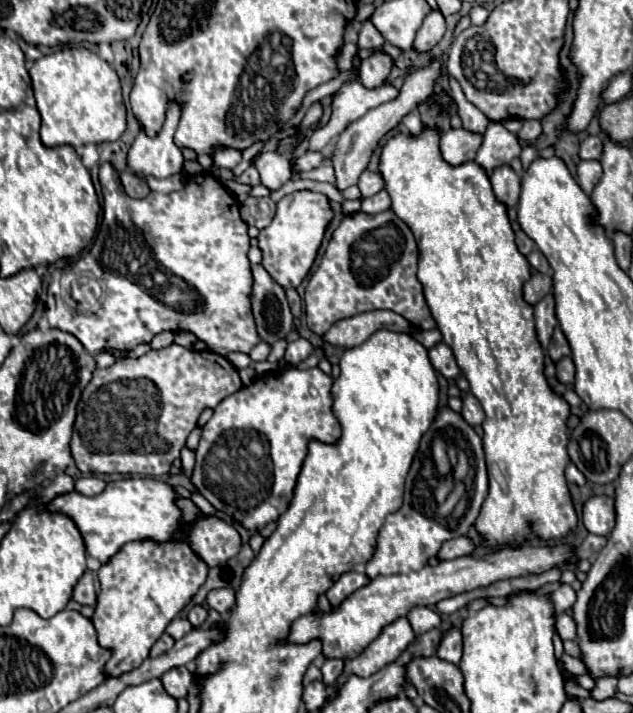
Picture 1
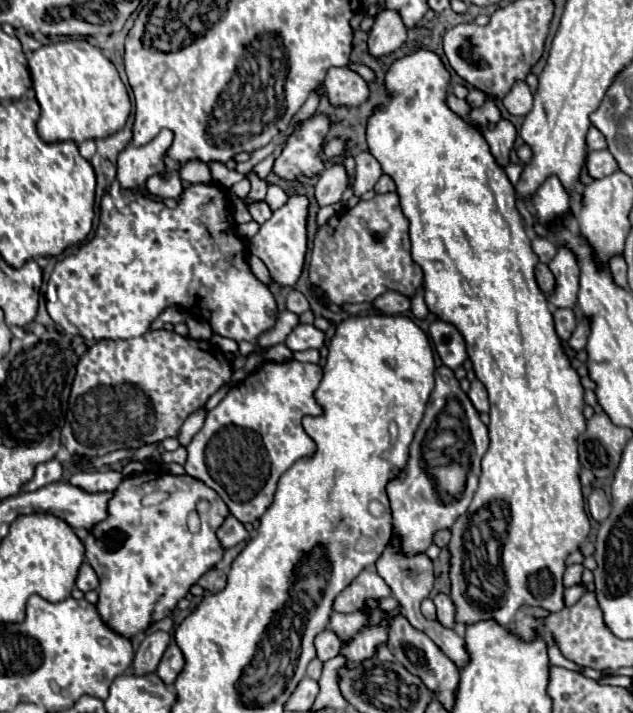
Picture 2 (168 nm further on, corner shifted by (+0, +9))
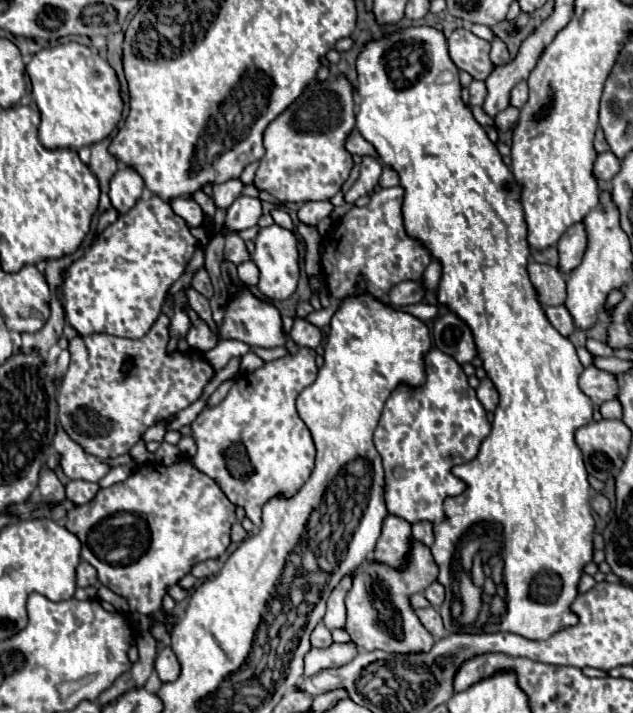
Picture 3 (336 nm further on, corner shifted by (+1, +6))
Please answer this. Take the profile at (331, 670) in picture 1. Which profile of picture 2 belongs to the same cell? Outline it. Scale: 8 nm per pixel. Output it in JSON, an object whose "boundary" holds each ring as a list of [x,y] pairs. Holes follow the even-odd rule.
{"boundary":[[[323,630],[317,638],[315,638],[315,648],[317,648],[317,658],[321,662],[327,662],[331,658],[335,658],[339,654],[339,646],[341,640],[337,638],[337,634],[333,630]]]}

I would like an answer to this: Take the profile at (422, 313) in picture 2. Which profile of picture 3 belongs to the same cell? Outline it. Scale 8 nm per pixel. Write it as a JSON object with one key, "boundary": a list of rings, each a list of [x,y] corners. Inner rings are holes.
{"boundary":[[[434,259],[424,271],[424,285],[426,285],[426,289],[436,289],[438,279],[440,279],[440,263]]]}

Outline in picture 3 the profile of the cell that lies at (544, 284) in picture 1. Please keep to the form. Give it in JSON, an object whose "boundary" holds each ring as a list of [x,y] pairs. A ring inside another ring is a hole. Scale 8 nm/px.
{"boundary":[[[530,259],[528,275],[538,293],[538,301],[544,307],[562,305],[566,301],[566,279],[556,267],[534,263],[534,259]]]}

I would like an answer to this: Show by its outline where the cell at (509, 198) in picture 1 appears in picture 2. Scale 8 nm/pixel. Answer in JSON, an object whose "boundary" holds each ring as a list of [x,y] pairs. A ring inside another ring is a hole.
{"boundary":[[[499,120],[497,128],[485,132],[483,136],[485,136],[497,164],[501,168],[505,168],[509,164],[509,152],[513,148],[513,142],[515,142],[515,136],[517,136],[517,130],[513,128],[513,124],[509,120]]]}

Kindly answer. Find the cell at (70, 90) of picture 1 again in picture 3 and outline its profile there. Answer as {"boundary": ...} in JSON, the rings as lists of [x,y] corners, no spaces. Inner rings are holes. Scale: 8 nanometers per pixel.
{"boundary":[[[64,43],[42,49],[26,65],[32,97],[40,109],[40,141],[46,149],[80,149],[106,139],[122,117],[120,83],[114,69],[98,53],[80,43]]]}

